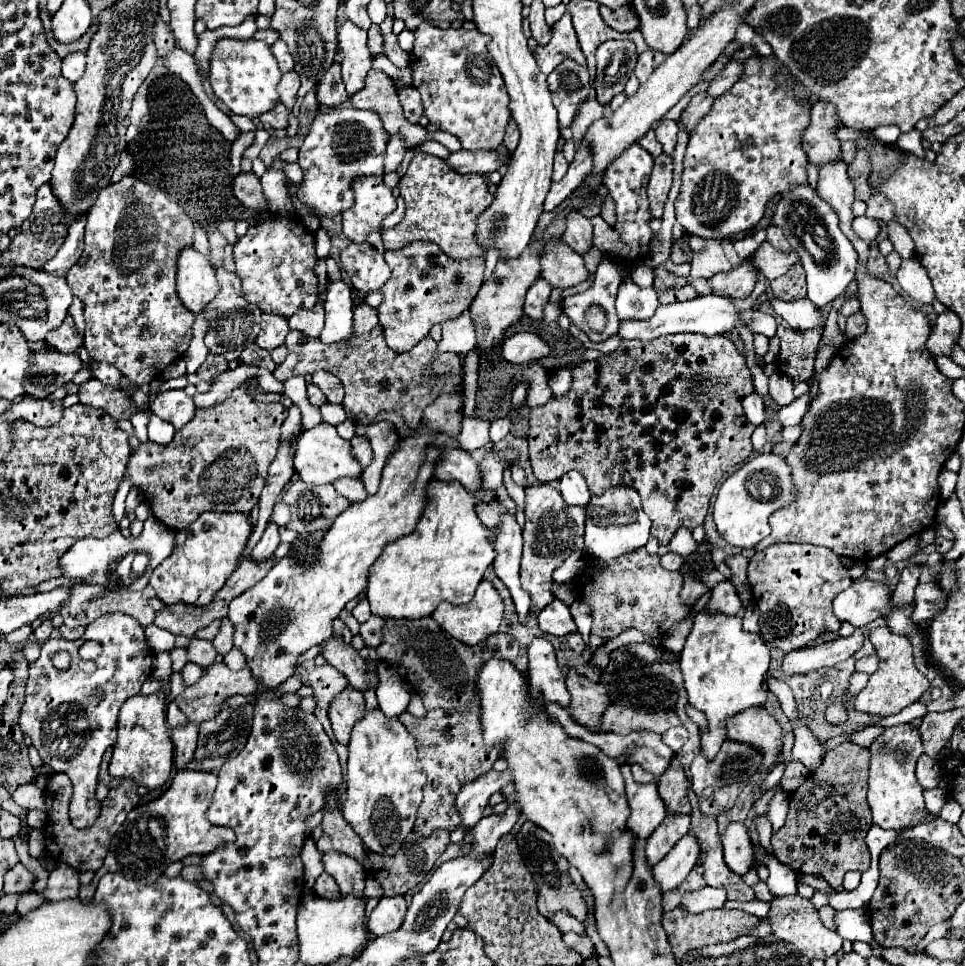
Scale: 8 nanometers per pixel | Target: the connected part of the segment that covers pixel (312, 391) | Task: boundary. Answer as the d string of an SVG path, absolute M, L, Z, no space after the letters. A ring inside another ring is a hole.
M308 382L308 400L312 406L322 406L326 402L326 396L314 382Z

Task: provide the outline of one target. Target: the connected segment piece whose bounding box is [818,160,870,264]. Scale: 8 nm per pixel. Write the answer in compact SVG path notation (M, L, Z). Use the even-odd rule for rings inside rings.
M830 160L826 164L820 166L818 172L818 194L832 204L832 208L836 210L838 218L840 218L840 228L842 232L848 236L848 240L852 240L852 246L856 248L858 256L860 256L860 264L868 260L868 252L870 252L870 244L860 240L854 232L852 232L852 202L854 202L854 186L846 174L846 162L844 160Z

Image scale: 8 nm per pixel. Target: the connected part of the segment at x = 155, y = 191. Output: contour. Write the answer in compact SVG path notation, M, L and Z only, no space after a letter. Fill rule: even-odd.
M124 176L120 182L108 184L98 192L86 220L84 254L66 274L72 294L84 302L84 348L90 360L112 364L122 376L142 386L158 378L170 362L182 358L188 348L192 322L196 320L196 314L186 310L178 300L174 282L176 258L186 244L192 244L192 220L160 188L140 182L134 176Z

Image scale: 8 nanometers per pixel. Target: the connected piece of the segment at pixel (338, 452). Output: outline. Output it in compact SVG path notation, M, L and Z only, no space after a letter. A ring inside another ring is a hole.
M322 422L310 430L302 430L294 442L294 470L308 484L332 484L340 476L360 476L362 468L350 454L350 442L340 438L336 428Z

